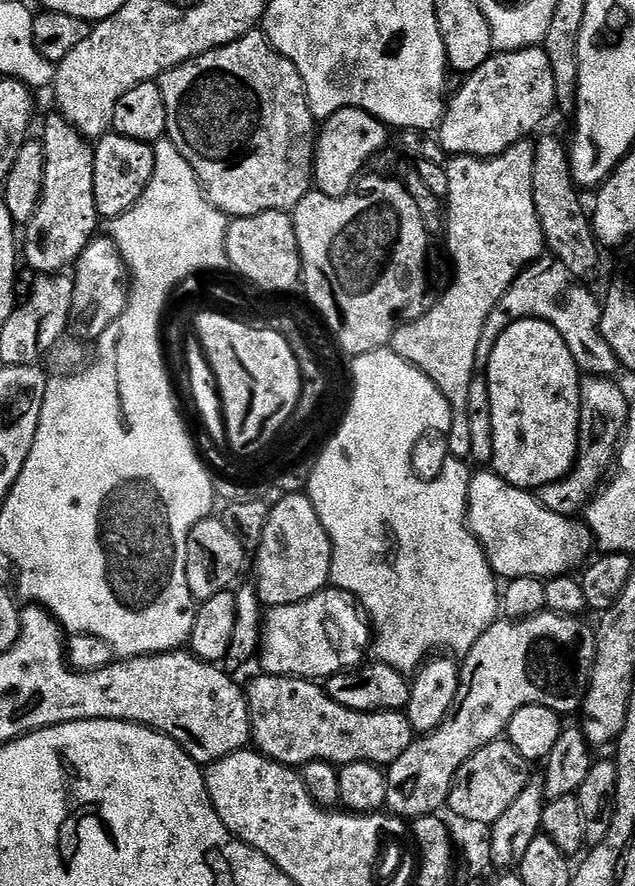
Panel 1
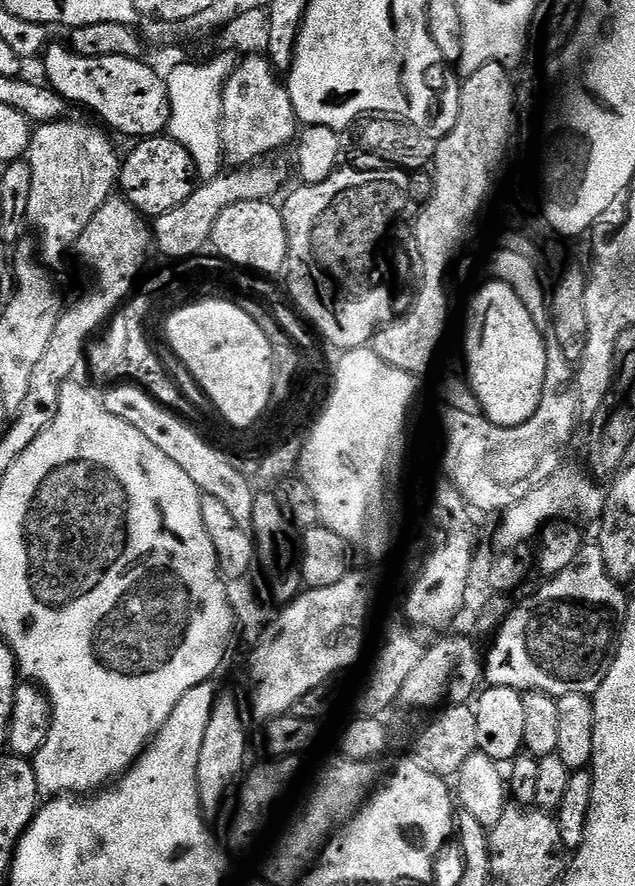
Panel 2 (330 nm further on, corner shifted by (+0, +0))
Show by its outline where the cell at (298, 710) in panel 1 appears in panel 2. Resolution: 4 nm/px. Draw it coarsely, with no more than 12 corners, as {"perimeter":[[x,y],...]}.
{"perimeter":[[448,634],[406,682],[408,710],[468,704],[486,680],[475,642]]}

